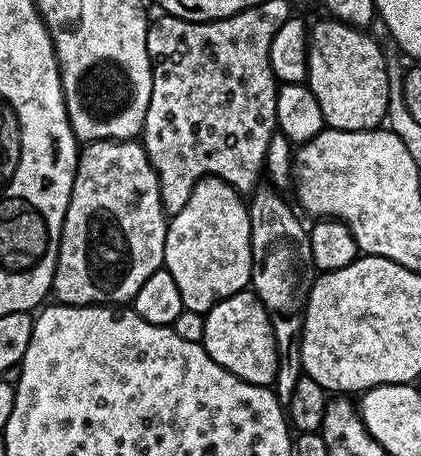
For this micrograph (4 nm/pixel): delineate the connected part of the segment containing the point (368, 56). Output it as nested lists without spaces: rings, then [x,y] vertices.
[[[323,17],[307,36],[307,78],[327,127],[346,131],[373,131],[387,115],[391,103],[391,75],[379,43],[366,30]]]

